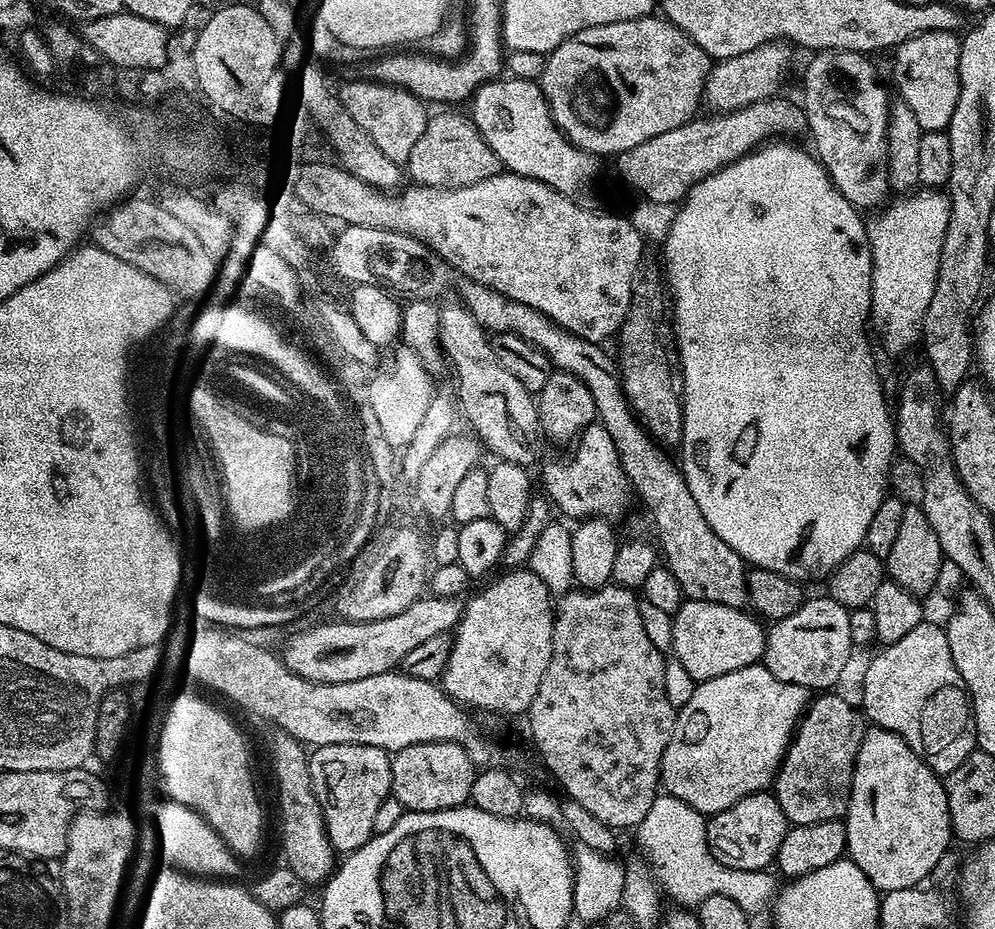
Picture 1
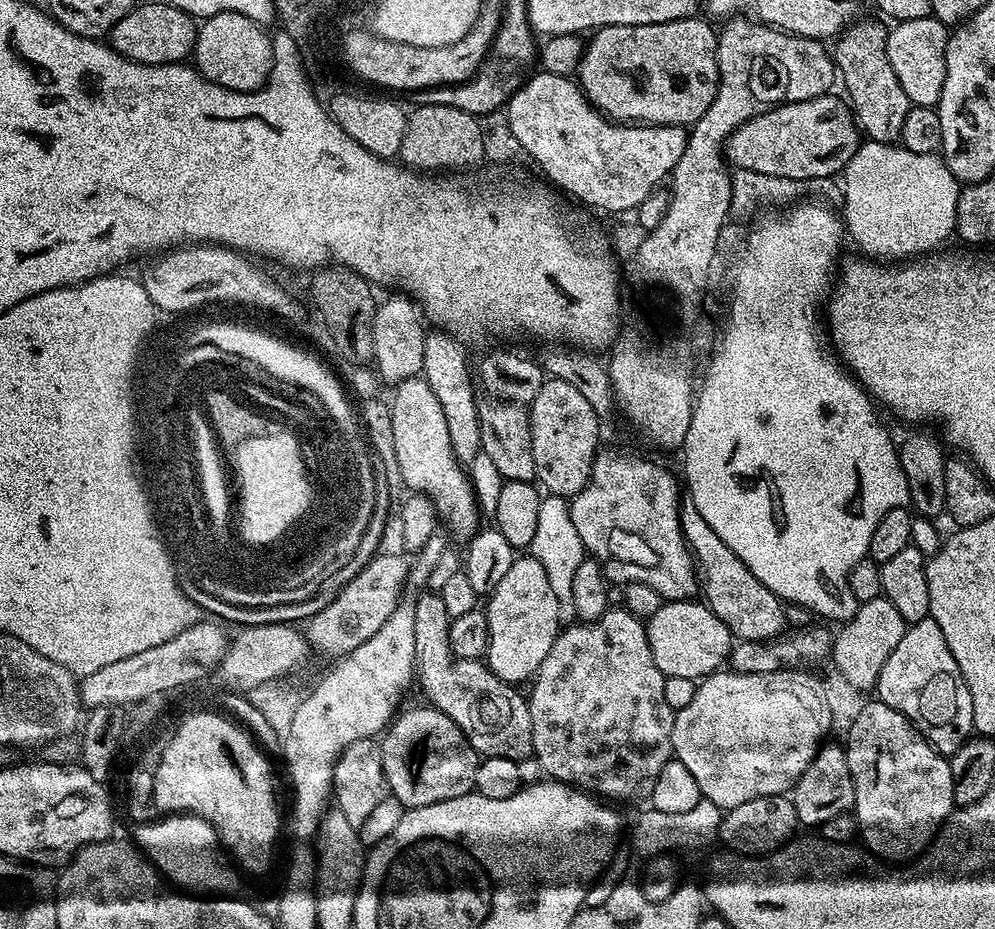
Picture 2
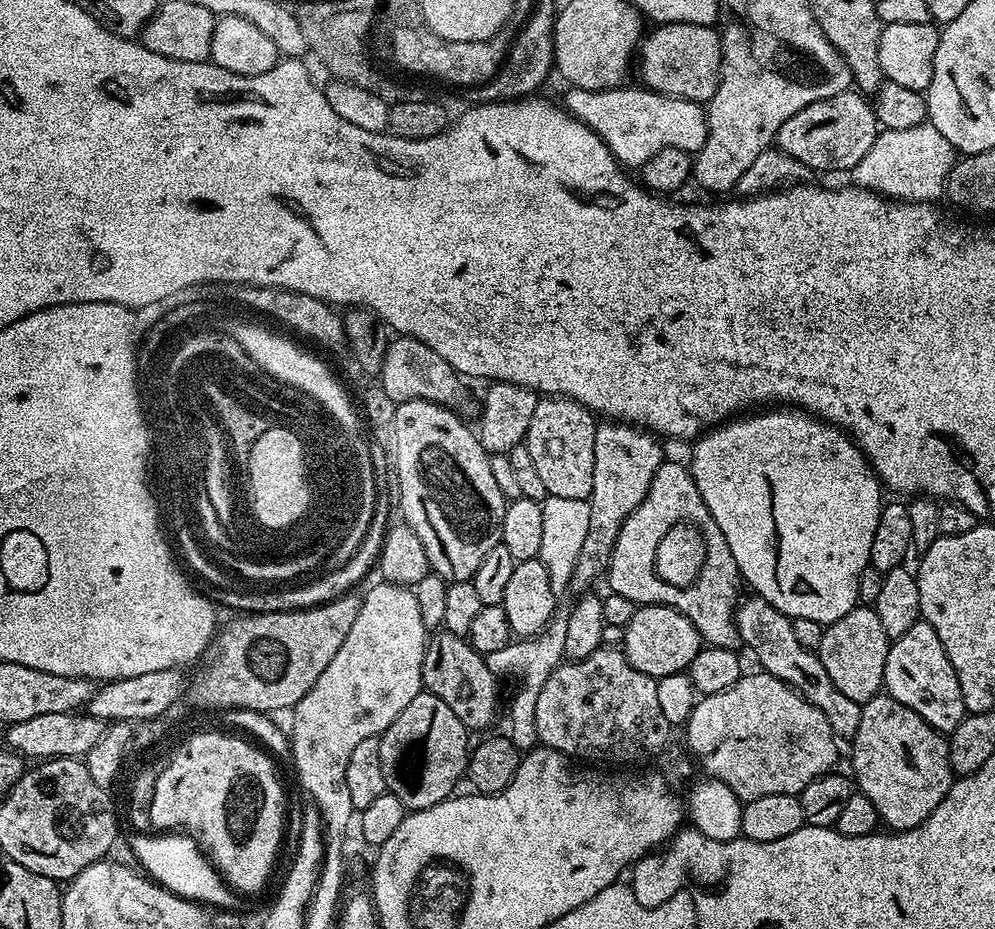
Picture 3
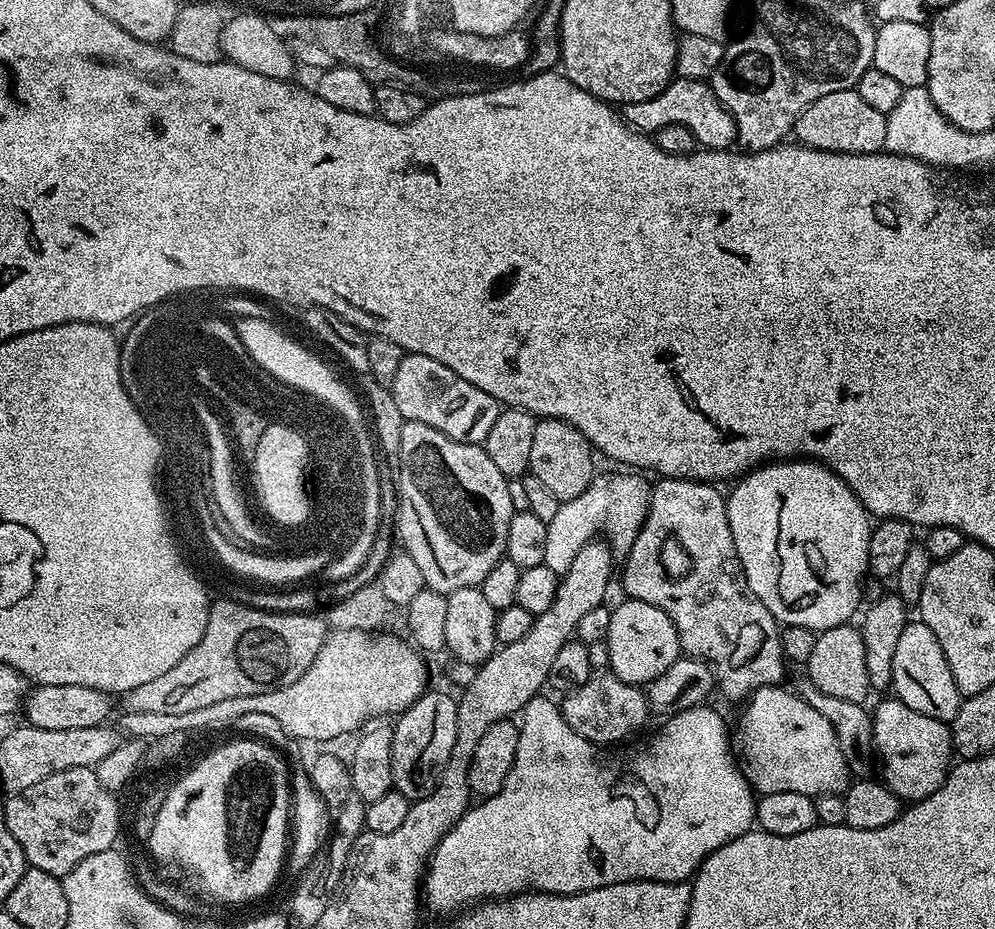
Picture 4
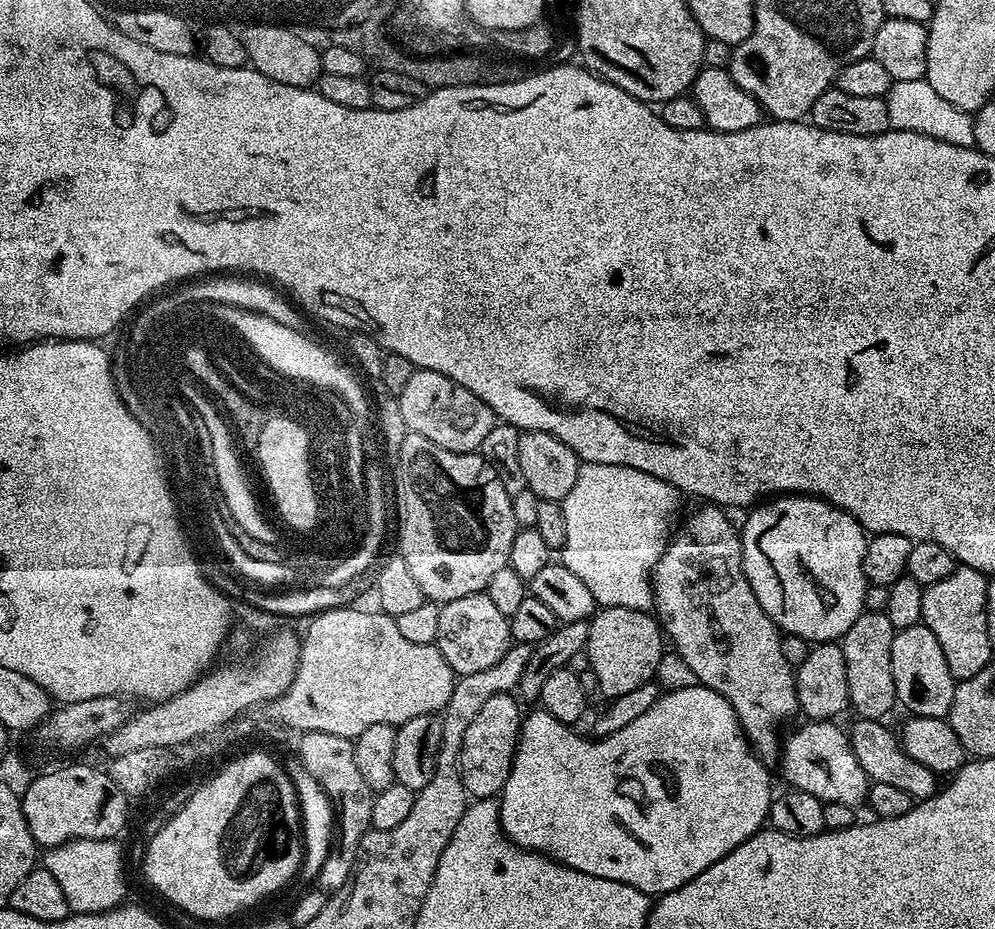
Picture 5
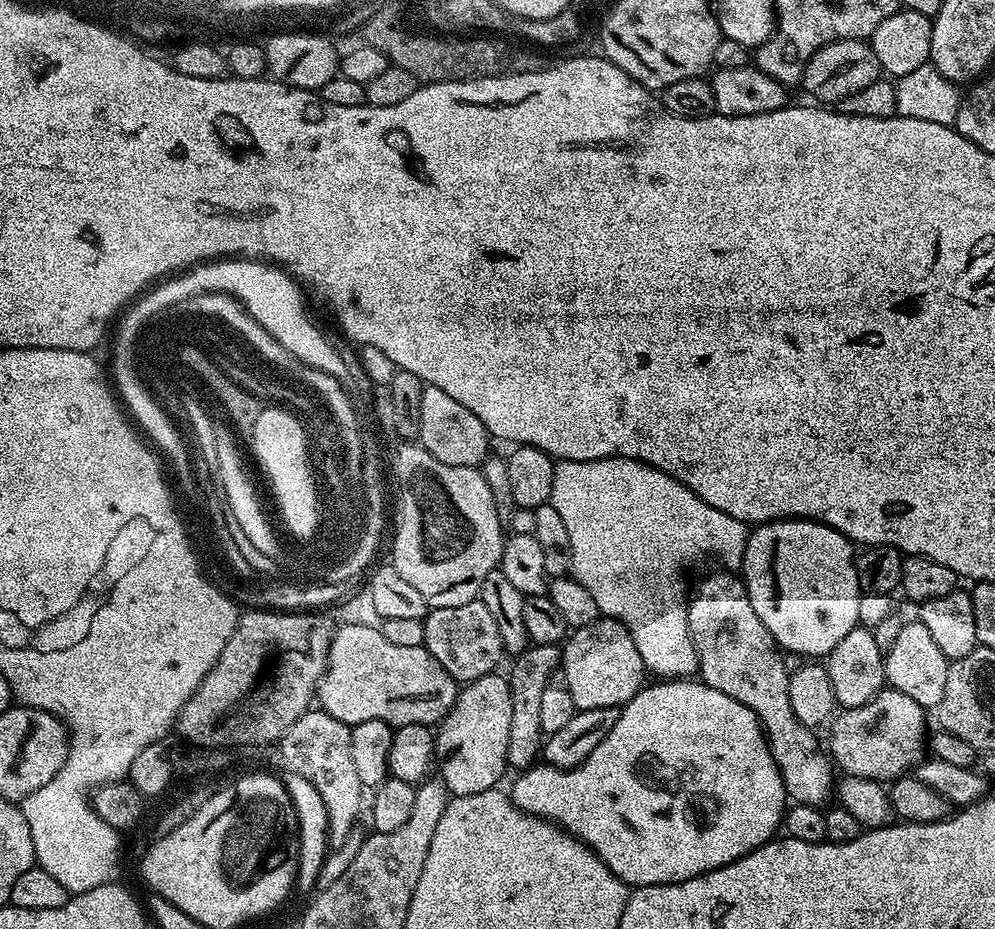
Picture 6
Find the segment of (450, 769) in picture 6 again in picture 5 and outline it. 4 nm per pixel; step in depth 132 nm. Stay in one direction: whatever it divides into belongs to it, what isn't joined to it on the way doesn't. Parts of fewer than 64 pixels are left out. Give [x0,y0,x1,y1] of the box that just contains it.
[459,692,522,798]

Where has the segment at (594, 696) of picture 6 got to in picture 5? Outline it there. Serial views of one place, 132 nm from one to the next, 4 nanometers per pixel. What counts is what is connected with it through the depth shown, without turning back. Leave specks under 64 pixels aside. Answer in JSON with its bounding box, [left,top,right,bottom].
[586,608,666,698]

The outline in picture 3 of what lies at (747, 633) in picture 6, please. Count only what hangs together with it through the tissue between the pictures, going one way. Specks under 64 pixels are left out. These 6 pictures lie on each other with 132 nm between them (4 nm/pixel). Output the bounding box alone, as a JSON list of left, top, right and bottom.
[607,458,742,649]

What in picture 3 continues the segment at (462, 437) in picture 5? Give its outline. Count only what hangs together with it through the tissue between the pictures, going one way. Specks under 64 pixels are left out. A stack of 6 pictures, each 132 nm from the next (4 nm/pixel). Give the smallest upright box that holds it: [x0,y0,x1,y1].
[378,335,465,410]

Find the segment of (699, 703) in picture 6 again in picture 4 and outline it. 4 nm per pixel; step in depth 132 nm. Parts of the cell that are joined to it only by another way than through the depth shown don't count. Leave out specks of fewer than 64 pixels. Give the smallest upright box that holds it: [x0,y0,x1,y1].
[422,694,756,912]

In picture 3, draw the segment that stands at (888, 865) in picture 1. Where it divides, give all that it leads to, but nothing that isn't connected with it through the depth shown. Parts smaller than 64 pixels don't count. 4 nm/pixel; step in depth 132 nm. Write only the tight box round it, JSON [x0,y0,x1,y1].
[850,694,954,832]

